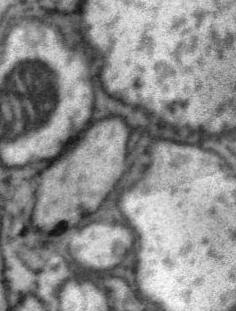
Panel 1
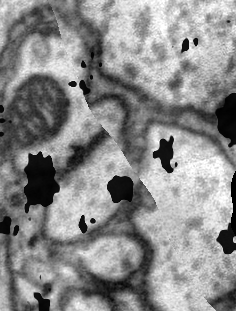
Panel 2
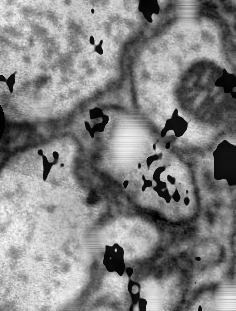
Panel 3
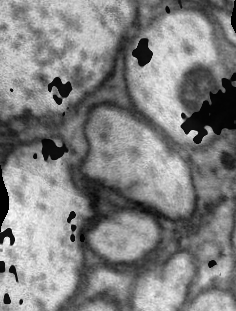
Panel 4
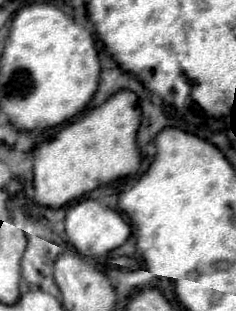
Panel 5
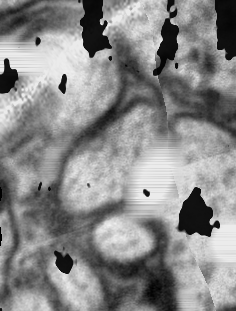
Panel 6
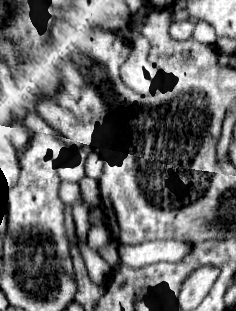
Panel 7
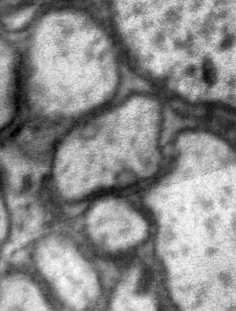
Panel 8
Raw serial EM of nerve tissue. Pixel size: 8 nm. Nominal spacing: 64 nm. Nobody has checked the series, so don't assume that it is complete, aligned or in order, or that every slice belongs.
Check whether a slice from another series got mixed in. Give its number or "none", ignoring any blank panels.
7

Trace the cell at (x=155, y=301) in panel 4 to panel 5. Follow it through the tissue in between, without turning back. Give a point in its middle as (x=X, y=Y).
(x=85, y=297)

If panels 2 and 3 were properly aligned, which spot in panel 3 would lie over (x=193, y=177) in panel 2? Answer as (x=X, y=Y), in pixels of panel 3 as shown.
(x=34, y=192)

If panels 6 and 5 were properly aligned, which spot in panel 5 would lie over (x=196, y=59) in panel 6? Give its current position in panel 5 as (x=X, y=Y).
(x=182, y=72)

